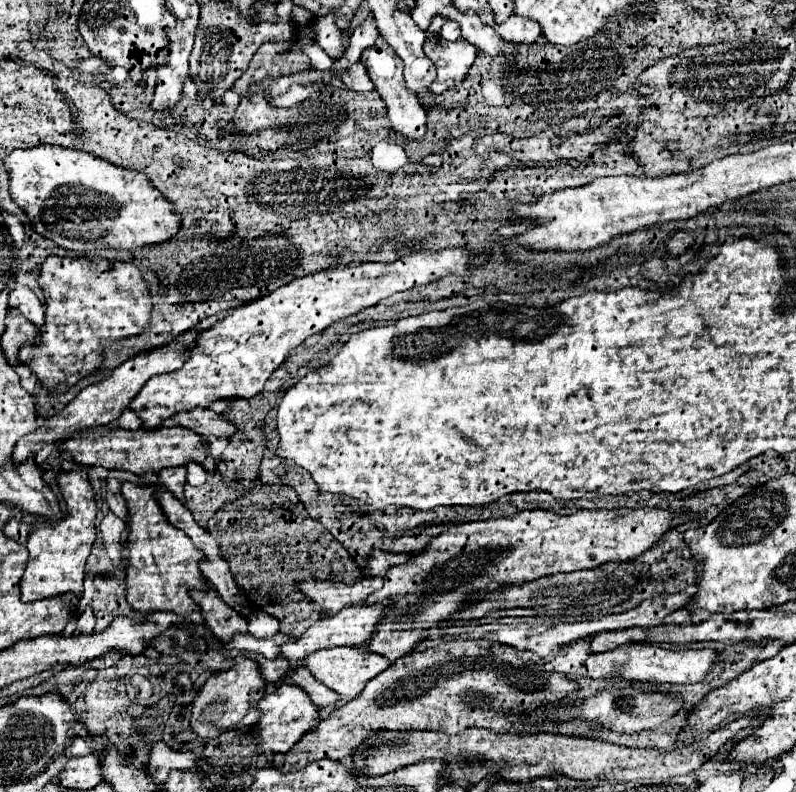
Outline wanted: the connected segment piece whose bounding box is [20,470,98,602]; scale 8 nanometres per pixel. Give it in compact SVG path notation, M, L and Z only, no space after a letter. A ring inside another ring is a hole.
M86 470L61 472L58 475L60 492L68 504L68 516L60 520L60 524L36 524L28 536L28 552L30 560L26 572L20 582L22 602L44 600L46 596L58 596L66 592L74 592L82 596L82 578L84 578L84 564L90 556L92 544L96 540L96 500L88 480Z

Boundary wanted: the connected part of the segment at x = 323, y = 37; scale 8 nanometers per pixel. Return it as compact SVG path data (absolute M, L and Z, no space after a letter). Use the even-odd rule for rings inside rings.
M320 16L314 20L314 28L318 32L316 42L318 46L332 58L340 58L344 54L344 42L348 40L348 30L338 32L338 26L334 24L334 16Z

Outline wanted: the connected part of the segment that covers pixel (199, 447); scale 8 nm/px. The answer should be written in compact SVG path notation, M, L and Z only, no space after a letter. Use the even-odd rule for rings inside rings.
M182 426L158 428L158 432L124 430L124 428L116 428L110 432L86 430L86 432L80 432L80 438L66 440L62 448L68 450L78 464L102 466L108 470L128 470L138 476L146 472L160 472L170 466L186 466L188 462L198 462L208 472L214 472L218 466L218 460L208 454L208 440Z

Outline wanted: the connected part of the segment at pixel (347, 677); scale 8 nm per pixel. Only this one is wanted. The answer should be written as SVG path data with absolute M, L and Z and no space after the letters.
M342 646L342 648L328 648L328 650L320 650L316 654L310 654L310 656L306 656L306 660L302 660L302 666L306 666L316 680L320 680L330 690L338 692L348 702L348 700L354 700L364 690L368 680L372 680L374 676L384 672L390 666L390 662L384 656L374 654L370 650Z

